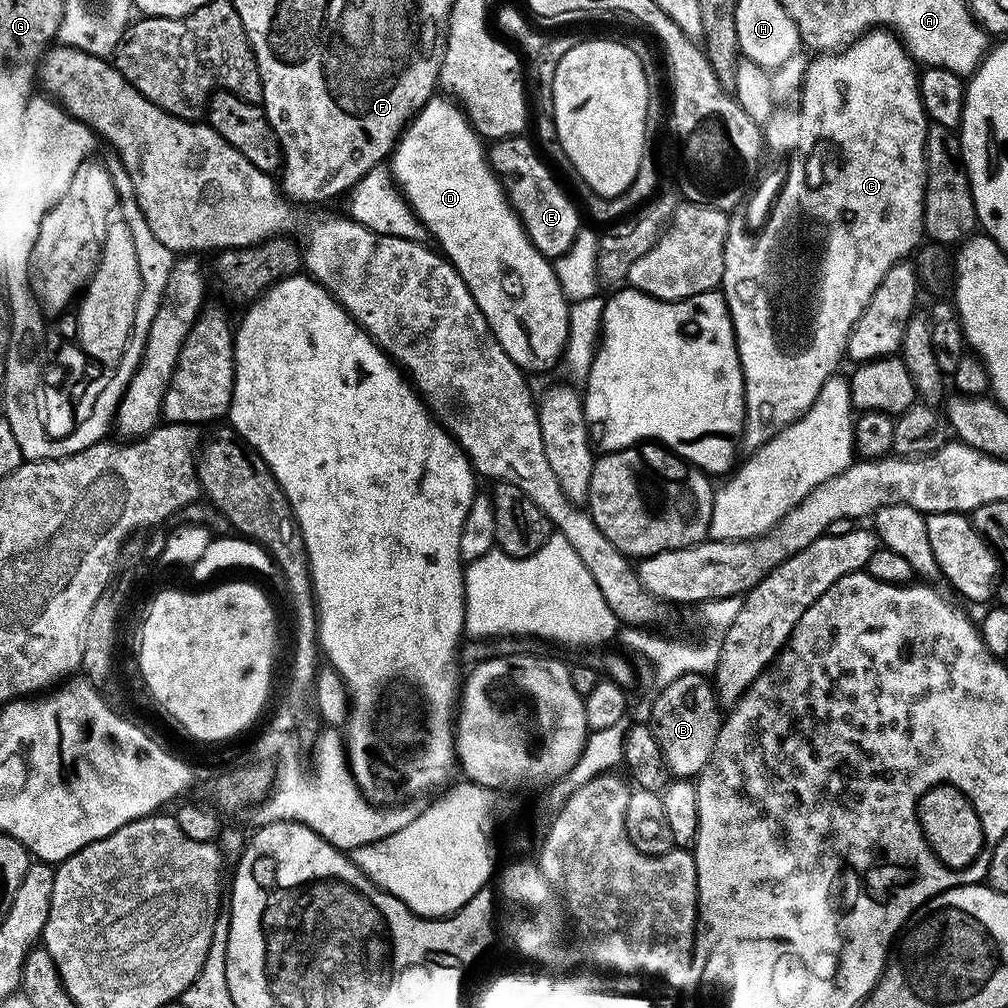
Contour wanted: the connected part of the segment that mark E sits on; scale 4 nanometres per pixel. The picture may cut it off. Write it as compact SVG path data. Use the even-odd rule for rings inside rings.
M523 135L505 136L490 148L490 163L501 177L509 176L506 191L517 216L524 222L524 231L544 256L555 258L569 250L582 227L576 204L560 189L560 184L540 161L536 148Z

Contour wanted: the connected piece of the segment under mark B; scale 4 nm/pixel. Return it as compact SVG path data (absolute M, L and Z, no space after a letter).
M684 672L663 685L659 691L652 704L650 727L662 752L662 758L673 777L695 778L706 766L714 750L716 734L722 723L713 681L698 672Z

